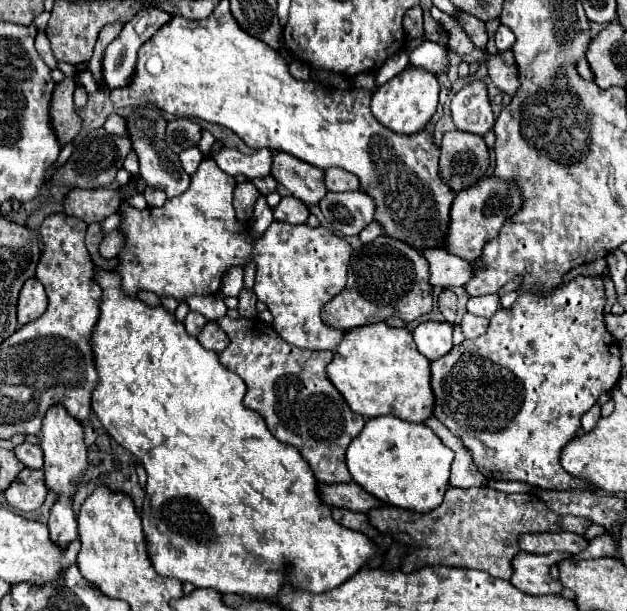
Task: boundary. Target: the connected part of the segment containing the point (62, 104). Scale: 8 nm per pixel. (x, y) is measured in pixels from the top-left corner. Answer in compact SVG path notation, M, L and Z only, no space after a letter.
M64 78L52 90L50 124L54 128L54 134L56 134L56 140L60 146L66 146L68 142L72 142L80 132L82 120L74 108L72 94L74 94L74 80L72 78Z

